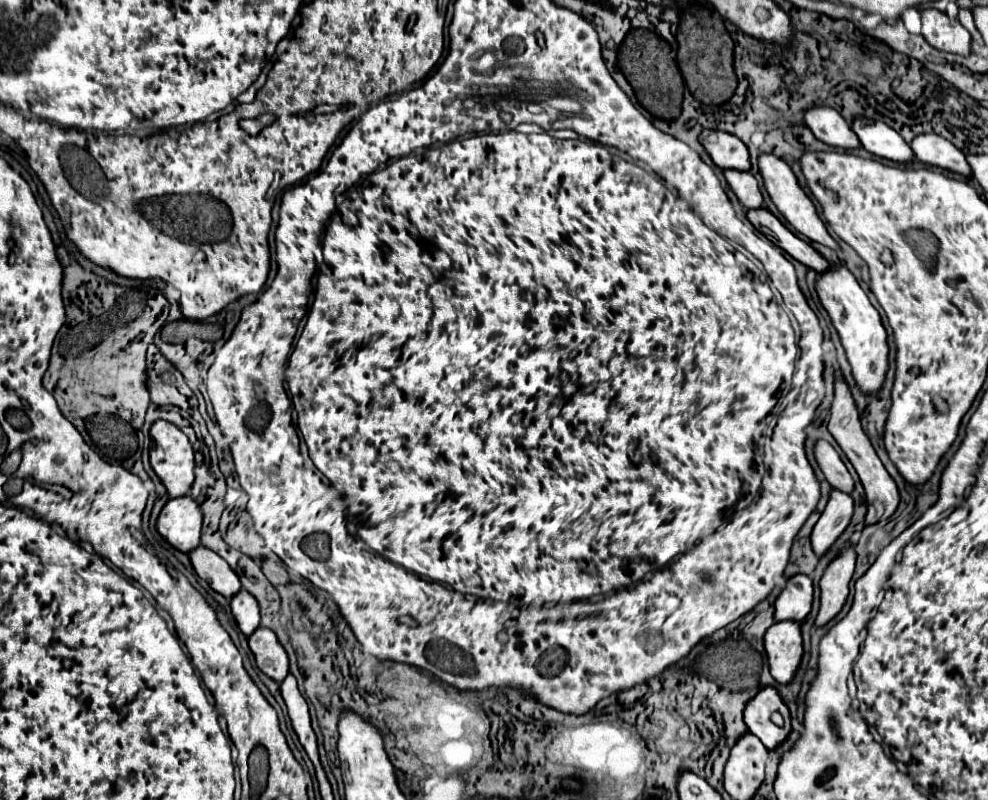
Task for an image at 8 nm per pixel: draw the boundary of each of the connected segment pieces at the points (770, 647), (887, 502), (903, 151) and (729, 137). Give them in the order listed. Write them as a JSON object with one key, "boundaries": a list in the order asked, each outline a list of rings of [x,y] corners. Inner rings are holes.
{"boundaries":[[[[785,620],[769,626],[763,638],[763,646],[767,652],[771,676],[779,684],[789,684],[803,654],[799,622]]],[[[839,372],[837,378],[835,378],[835,394],[833,394],[833,404],[831,404],[831,416],[829,416],[829,424],[827,424],[831,436],[835,438],[835,442],[841,446],[841,450],[845,452],[845,456],[849,458],[849,462],[853,464],[853,468],[857,470],[859,474],[859,480],[865,488],[865,496],[867,496],[867,516],[865,516],[865,522],[867,524],[875,524],[883,518],[889,518],[893,514],[893,510],[897,508],[899,504],[899,492],[897,492],[897,486],[895,482],[891,480],[891,476],[887,474],[887,470],[883,468],[881,460],[877,458],[869,438],[865,436],[863,428],[861,428],[861,422],[859,422],[859,412],[855,408],[855,400],[853,400],[853,394],[851,394],[851,388],[847,384],[847,380],[843,378],[843,374]],[[875,502],[879,502],[883,506],[883,512],[879,512],[875,508]]],[[[855,116],[851,130],[857,134],[863,148],[879,158],[885,158],[891,162],[913,160],[911,146],[897,132],[893,132],[893,128],[889,128],[881,120],[869,120],[863,116]]],[[[703,130],[701,144],[711,156],[711,160],[719,168],[735,168],[735,170],[749,170],[749,152],[747,146],[729,132],[719,130]]]]}

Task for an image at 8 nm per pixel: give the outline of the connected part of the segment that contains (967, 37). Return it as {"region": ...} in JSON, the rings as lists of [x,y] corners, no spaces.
{"region":[[[935,8],[921,10],[921,20],[921,34],[933,48],[963,56],[971,52],[971,34],[961,26],[959,20],[951,20],[945,12]]]}

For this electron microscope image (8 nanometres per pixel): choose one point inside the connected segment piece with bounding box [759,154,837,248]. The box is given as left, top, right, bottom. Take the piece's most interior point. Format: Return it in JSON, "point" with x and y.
{"point":[780,182]}

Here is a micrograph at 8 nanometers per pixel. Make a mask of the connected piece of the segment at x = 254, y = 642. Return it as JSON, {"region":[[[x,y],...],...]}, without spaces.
{"region":[[[259,626],[249,636],[249,648],[255,654],[257,668],[263,674],[273,678],[275,682],[281,682],[285,678],[285,674],[289,672],[289,658],[273,630]]]}

